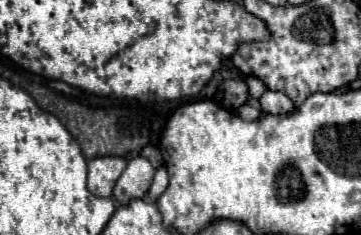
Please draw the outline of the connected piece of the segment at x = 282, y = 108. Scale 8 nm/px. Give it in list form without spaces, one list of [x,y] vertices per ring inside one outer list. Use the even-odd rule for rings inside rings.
[[[267,90],[259,98],[259,104],[261,104],[261,110],[267,114],[289,114],[295,108],[293,102],[283,92],[273,92],[273,90]]]

